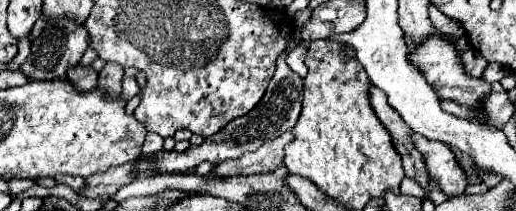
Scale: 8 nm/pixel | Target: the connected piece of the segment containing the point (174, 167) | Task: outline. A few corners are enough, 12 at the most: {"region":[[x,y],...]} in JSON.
{"region":[[297,27],[265,97],[245,117],[185,153],[151,155],[157,169],[185,173],[257,151],[291,131],[303,81],[287,63]]}

